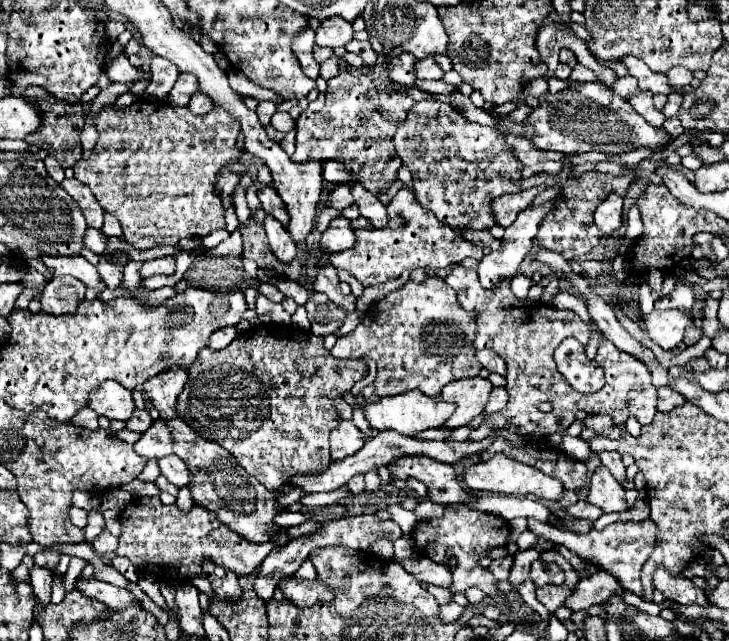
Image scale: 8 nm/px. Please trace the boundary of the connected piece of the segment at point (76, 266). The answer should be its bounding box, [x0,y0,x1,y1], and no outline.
[44,255,106,295]

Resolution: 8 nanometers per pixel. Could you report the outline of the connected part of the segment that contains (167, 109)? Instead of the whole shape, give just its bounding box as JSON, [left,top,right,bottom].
[74,99,240,249]

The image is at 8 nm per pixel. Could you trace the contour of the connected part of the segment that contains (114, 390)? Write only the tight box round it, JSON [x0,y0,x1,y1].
[88,381,136,421]

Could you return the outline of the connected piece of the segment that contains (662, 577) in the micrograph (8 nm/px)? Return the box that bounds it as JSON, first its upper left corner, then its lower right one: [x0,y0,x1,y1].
[654,569,706,607]

